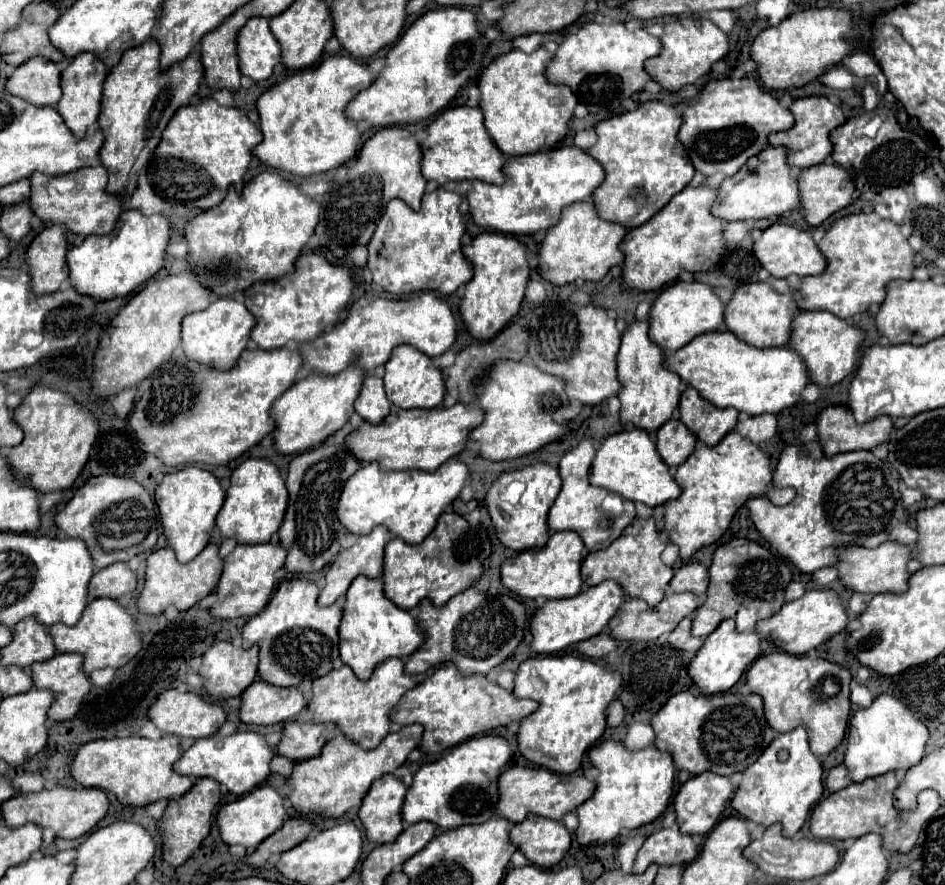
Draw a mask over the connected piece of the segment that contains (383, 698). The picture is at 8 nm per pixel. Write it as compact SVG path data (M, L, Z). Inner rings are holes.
M391 658L379 664L369 680L359 680L349 666L341 666L339 670L331 670L329 676L313 680L313 694L309 700L311 720L319 724L333 722L345 734L345 738L369 750L375 748L381 742L381 738L385 738L385 734L389 734L389 712L401 700L401 696L413 686L415 680L413 676L403 672L403 662L399 658Z

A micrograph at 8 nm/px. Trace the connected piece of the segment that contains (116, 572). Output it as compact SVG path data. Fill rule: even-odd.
M117 562L93 574L89 582L89 598L119 598L127 592L133 592L137 586L135 572L127 564Z

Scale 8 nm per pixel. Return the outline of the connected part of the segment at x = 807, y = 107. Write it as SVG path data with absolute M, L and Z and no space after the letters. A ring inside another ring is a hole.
M809 96L809 98L795 100L789 106L789 110L795 118L793 128L785 130L785 132L769 134L769 144L787 148L787 162L793 168L809 168L809 166L815 166L815 164L827 160L831 156L831 150L833 150L831 140L829 140L829 132L847 120L845 114L841 112L841 108L823 96Z

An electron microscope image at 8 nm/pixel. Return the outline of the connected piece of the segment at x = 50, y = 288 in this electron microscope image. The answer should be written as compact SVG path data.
M47 226L35 236L25 254L33 294L53 294L59 290L61 282L69 278L65 254L67 242L63 226Z

